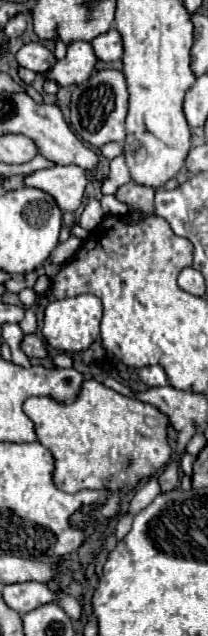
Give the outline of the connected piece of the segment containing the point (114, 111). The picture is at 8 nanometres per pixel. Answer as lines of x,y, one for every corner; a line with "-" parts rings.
98,70
88,78
88,82
76,86
76,90
72,92
70,110
70,122
74,132
92,146
100,148
114,140
124,142
124,120
128,114
128,90
124,74
120,70

